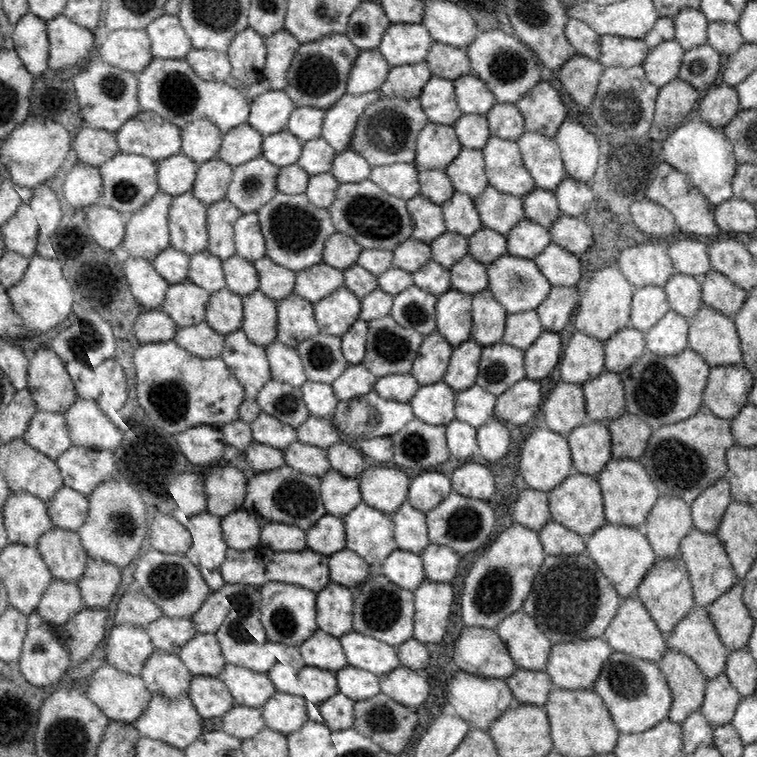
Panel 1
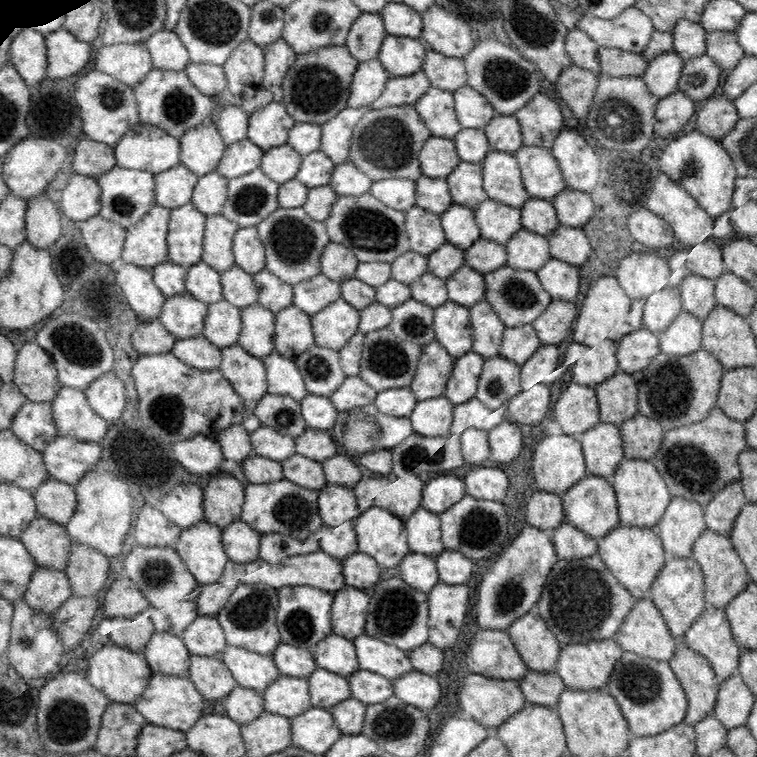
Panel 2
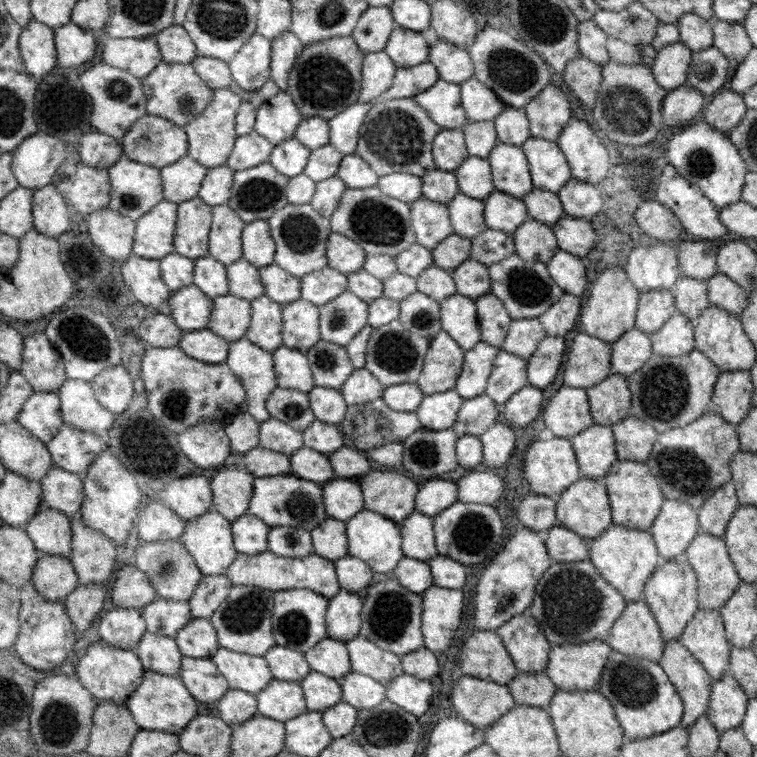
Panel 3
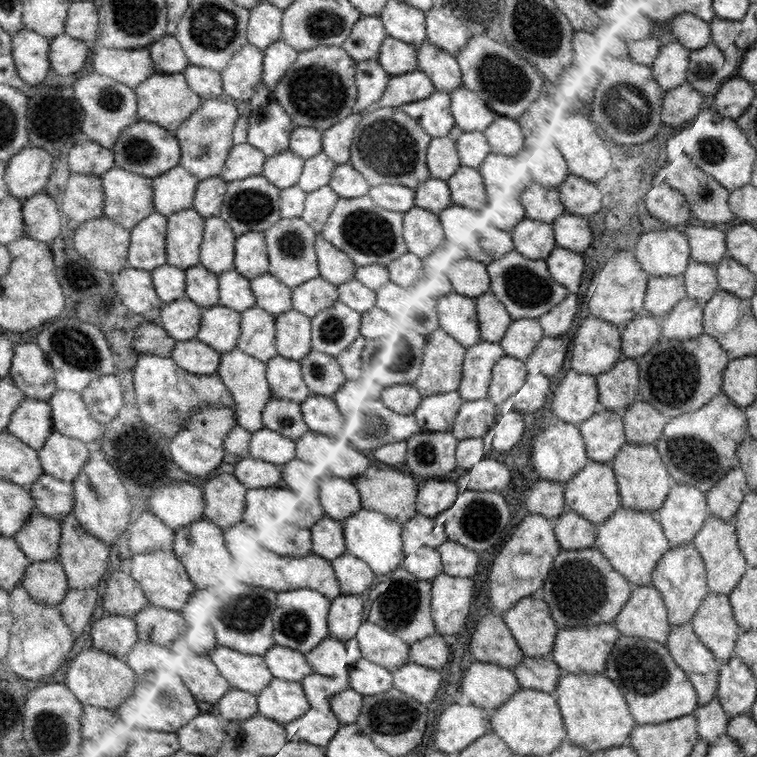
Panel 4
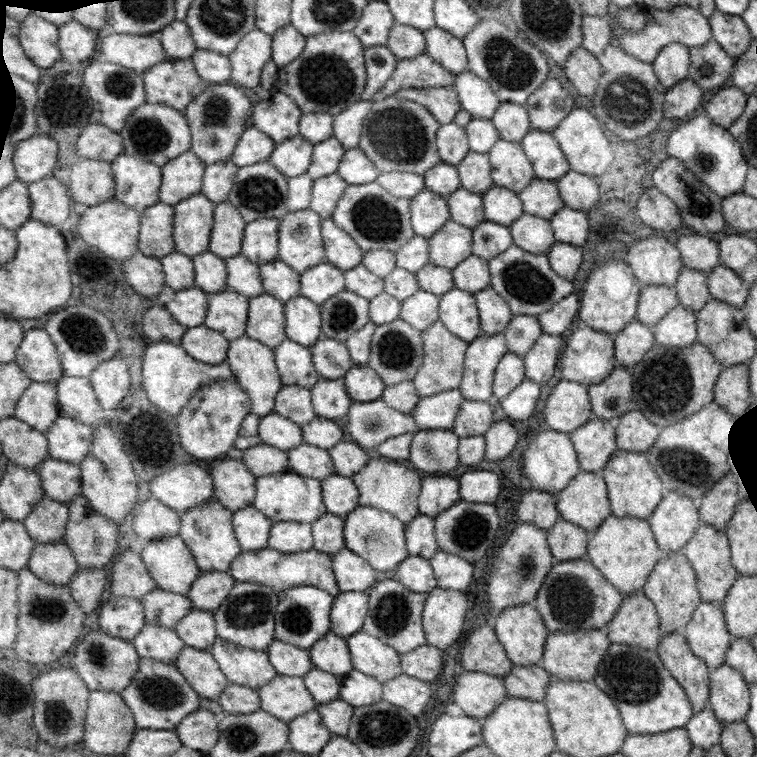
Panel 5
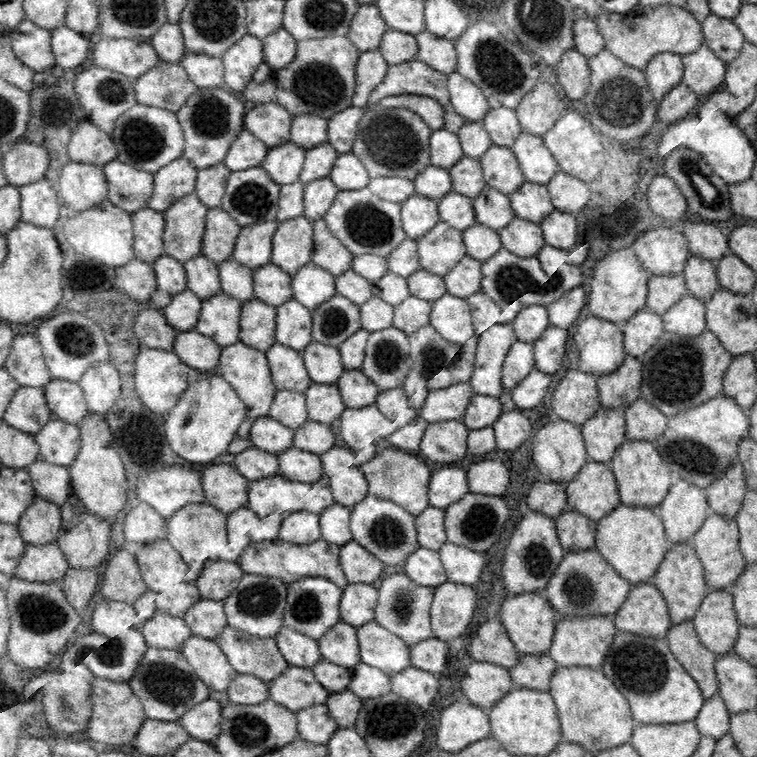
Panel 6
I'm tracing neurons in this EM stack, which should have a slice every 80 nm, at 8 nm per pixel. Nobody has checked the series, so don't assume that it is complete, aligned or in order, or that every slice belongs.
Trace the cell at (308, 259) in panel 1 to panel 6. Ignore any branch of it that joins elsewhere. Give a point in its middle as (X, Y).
(294, 244)

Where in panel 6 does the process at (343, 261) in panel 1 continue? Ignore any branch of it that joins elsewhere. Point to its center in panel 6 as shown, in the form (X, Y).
(331, 253)

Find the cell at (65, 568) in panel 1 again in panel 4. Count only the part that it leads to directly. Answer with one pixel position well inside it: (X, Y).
(41, 538)

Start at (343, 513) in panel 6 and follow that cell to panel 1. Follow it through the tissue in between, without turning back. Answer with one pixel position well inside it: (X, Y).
(328, 536)

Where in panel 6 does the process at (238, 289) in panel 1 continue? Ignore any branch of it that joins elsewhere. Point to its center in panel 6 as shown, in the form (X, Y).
(238, 280)

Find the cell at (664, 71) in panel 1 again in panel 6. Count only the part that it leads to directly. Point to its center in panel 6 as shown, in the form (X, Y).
(667, 70)

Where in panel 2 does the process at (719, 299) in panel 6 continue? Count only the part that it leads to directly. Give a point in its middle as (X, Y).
(727, 335)

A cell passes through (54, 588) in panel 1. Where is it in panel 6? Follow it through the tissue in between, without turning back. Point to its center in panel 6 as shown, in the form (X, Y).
(45, 563)

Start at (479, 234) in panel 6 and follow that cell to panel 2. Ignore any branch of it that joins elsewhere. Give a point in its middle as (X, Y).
(486, 256)

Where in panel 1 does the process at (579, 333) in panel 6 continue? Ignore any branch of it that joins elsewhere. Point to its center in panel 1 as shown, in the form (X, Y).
(584, 358)

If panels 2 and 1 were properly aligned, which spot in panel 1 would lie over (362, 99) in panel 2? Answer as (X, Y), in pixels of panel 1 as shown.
(363, 84)

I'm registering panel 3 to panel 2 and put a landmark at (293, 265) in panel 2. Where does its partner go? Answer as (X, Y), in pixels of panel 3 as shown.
(300, 260)

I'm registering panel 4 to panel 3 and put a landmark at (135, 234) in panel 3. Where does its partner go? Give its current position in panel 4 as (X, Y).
(127, 246)

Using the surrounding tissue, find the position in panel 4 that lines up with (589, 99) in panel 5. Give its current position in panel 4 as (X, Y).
(587, 100)

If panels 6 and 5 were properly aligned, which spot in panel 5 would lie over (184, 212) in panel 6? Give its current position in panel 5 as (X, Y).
(192, 205)

